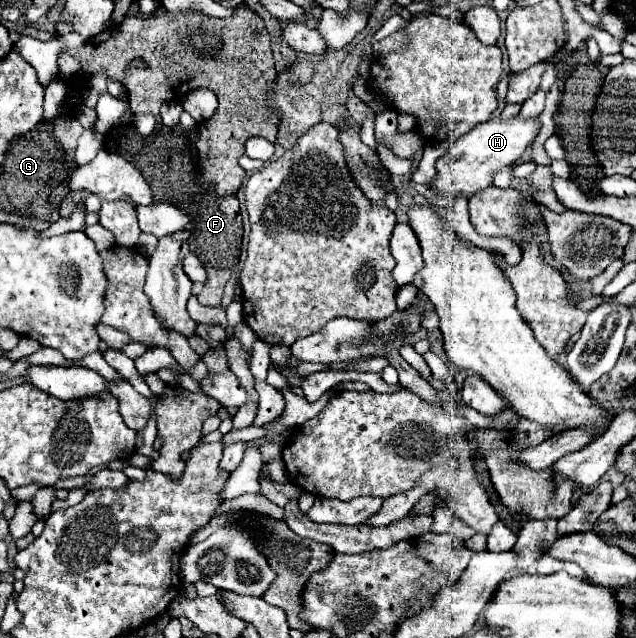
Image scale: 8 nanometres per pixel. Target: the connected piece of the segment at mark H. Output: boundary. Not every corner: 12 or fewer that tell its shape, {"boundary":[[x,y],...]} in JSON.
{"boundary":[[494,117],[436,161],[438,195],[470,197],[516,163],[540,117]]}

